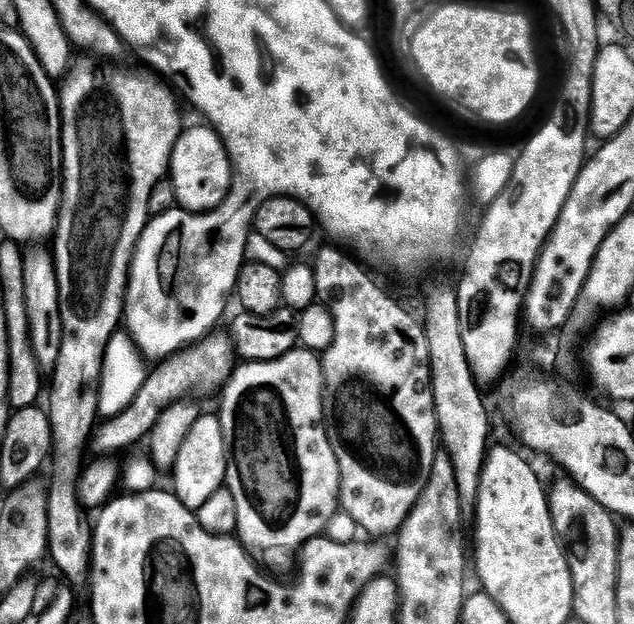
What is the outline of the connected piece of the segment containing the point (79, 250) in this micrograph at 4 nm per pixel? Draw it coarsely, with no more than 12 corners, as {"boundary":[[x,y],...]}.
{"boundary":[[168,85],[59,90],[48,557],[88,587],[77,501],[105,349],[183,133]]}

